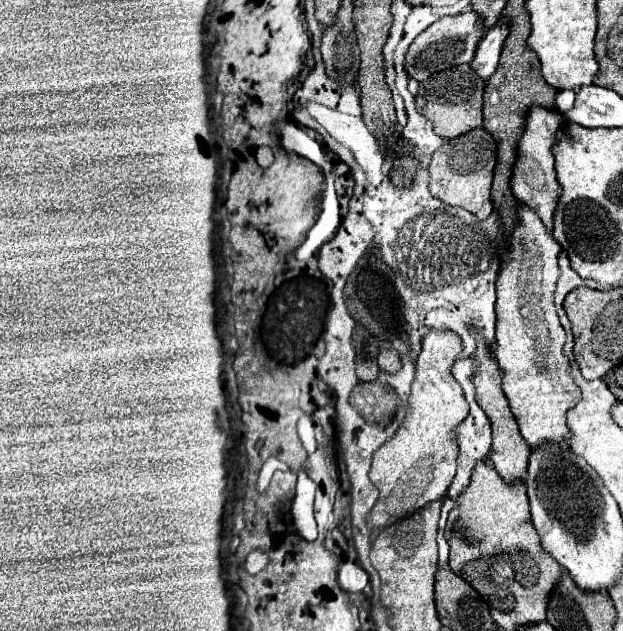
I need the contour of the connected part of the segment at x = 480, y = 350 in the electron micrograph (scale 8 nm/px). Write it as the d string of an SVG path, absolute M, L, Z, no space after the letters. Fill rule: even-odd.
M477 337L477 351L475 351L475 359L479 363L479 371L473 375L473 383L477 387L477 403L485 409L489 421L491 421L491 427L493 427L493 465L497 469L497 473L505 479L505 483L513 485L515 481L525 481L525 475L527 475L527 465L529 465L529 447L525 445L525 439L523 435L519 433L519 425L517 425L517 419L513 417L511 413L511 407L509 407L509 401L503 393L503 387L501 387L501 369L499 365L495 363L495 359L489 355L489 349L485 347L483 339Z

